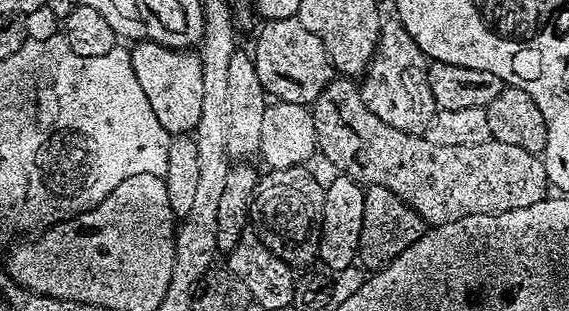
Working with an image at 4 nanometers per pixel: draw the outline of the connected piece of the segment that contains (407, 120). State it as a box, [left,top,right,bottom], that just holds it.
[360,19,436,136]

